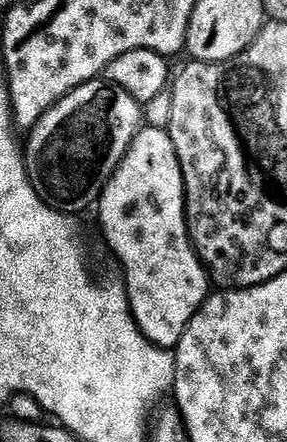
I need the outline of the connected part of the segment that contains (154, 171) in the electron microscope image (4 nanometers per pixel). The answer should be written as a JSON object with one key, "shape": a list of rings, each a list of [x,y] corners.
{"shape":[[[147,125],[139,130],[132,140],[130,151],[124,156],[118,169],[106,182],[96,203],[98,222],[102,225],[102,234],[110,245],[110,250],[122,261],[122,270],[126,273],[124,289],[134,314],[134,323],[153,346],[173,351],[178,345],[184,328],[196,316],[212,293],[212,279],[207,267],[203,266],[194,243],[190,241],[190,228],[186,216],[186,185],[169,133],[165,129]]]}

